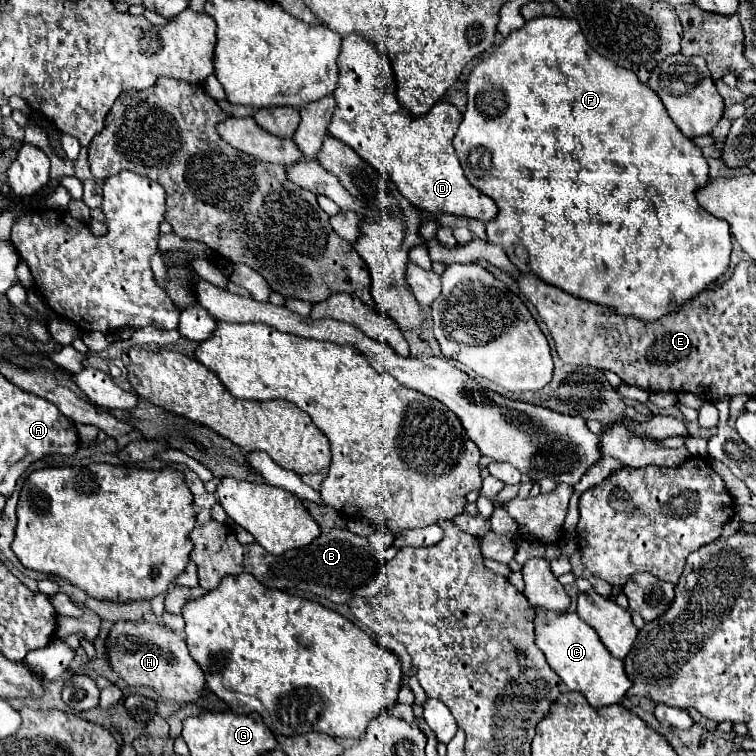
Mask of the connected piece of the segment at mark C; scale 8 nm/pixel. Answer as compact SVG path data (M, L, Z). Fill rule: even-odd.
M537 609L535 613L535 643L543 651L549 667L561 677L569 691L585 695L593 707L607 707L623 701L633 683L625 673L623 661L609 655L605 645L597 639L597 633L575 613L541 615Z

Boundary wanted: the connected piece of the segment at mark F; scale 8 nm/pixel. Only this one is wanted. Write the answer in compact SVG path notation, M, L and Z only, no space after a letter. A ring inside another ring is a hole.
M537 17L527 21L521 29L511 31L487 59L483 59L467 79L467 109L463 113L463 121L459 131L453 137L453 147L457 159L465 171L465 177L473 187L481 193L489 195L497 207L499 215L487 223L487 237L489 243L501 243L507 249L511 261L519 267L519 271L531 271L539 279L569 291L581 299L613 307L619 315L637 317L645 321L659 319L669 311L677 311L677 307L697 295L713 281L717 281L729 267L729 253L731 253L731 231L723 219L717 219L709 211L705 211L695 193L703 189L709 181L709 167L701 153L701 149L677 131L677 125L665 115L665 107L657 93L641 83L633 71L619 67L617 63L597 55L581 33L577 21L567 17ZM515 245L523 245L529 253L527 261L521 261L515 255Z

